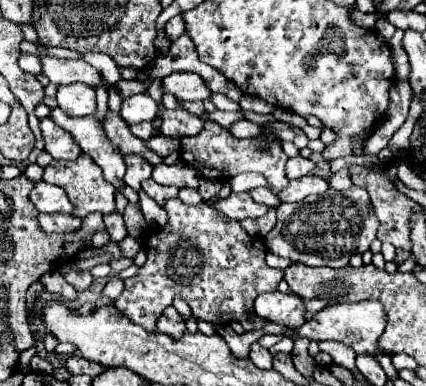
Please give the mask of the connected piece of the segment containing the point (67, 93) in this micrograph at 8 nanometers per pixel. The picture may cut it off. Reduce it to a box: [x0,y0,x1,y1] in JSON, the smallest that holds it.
[56,84,96,116]

